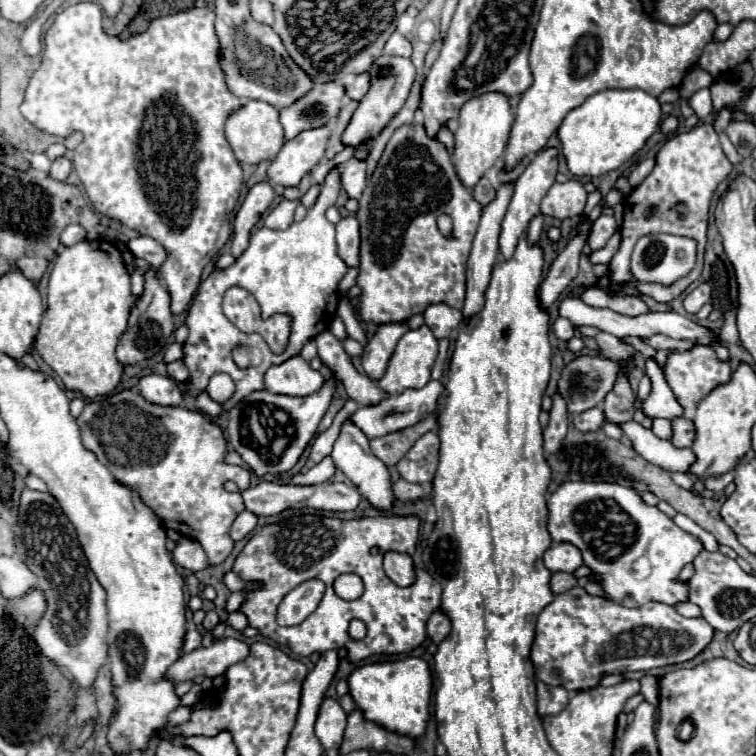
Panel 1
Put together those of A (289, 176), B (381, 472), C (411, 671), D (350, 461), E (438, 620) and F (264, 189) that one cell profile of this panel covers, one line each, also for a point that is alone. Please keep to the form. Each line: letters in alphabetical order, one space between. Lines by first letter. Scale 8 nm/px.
A
B D
C
E
F

